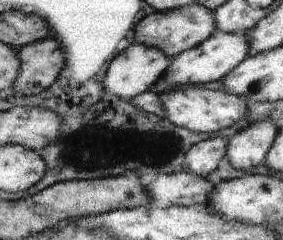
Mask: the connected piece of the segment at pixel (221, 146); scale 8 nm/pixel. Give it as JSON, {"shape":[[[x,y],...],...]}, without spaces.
{"shape":[[[212,137],[200,141],[190,148],[184,157],[184,171],[200,175],[200,177],[216,177],[218,163],[226,157],[228,143],[226,137]]]}

